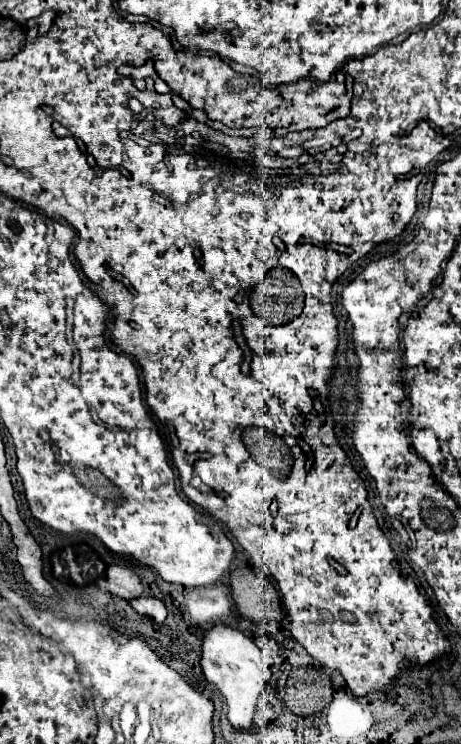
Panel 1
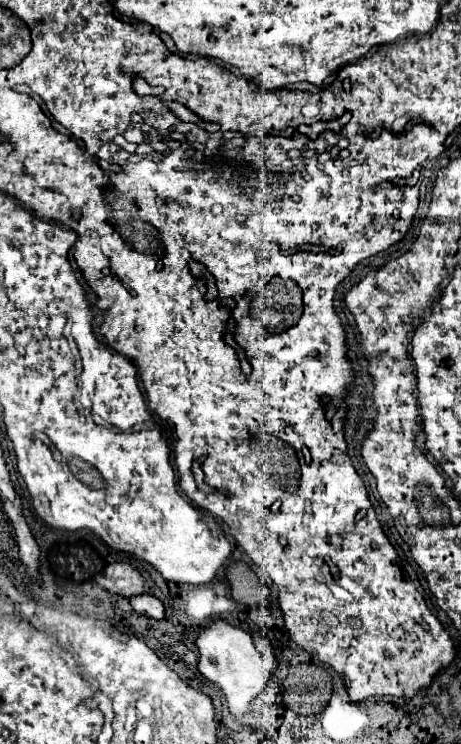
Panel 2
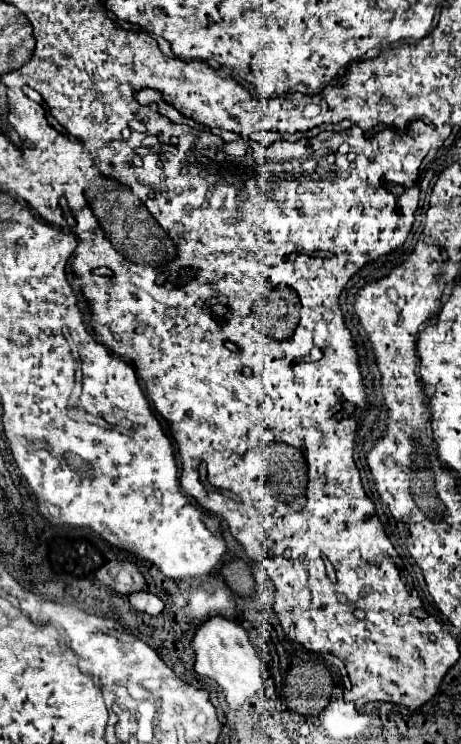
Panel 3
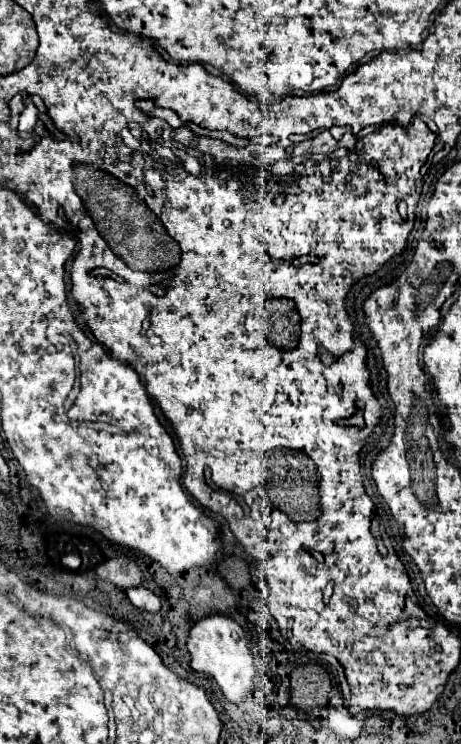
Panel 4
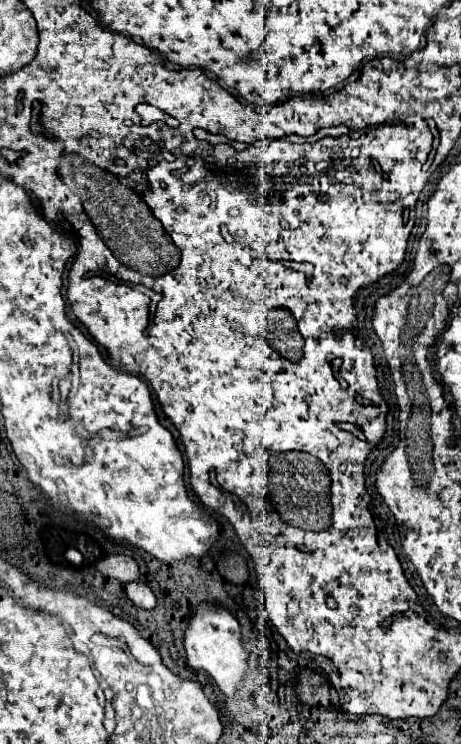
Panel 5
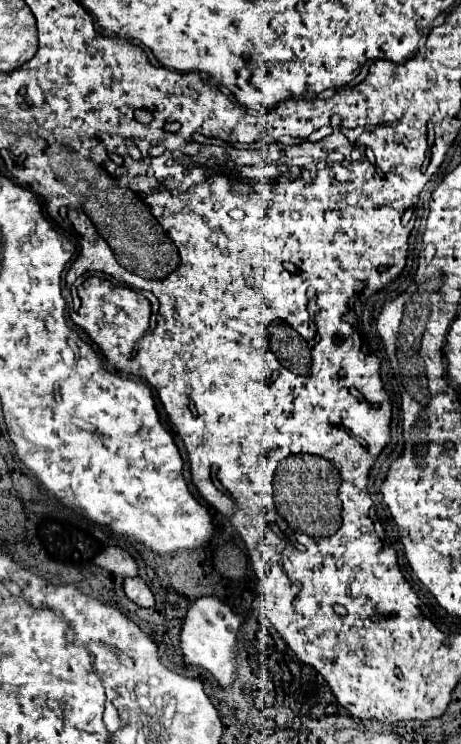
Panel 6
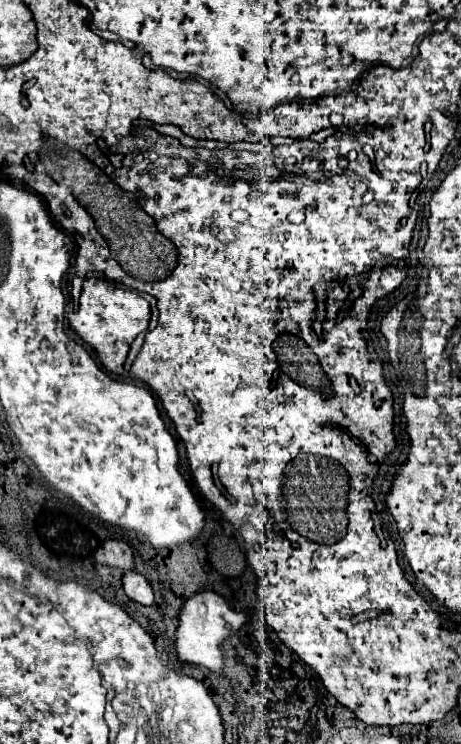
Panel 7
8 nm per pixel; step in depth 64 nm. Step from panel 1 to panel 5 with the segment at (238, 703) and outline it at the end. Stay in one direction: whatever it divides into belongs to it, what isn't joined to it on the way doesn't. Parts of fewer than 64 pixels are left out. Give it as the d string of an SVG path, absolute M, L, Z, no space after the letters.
M202 604L196 614L192 616L186 636L184 636L184 648L188 656L188 664L196 670L206 670L218 684L218 688L232 698L236 690L242 686L244 676L248 674L248 654L242 646L242 634L238 620L224 608L214 604Z

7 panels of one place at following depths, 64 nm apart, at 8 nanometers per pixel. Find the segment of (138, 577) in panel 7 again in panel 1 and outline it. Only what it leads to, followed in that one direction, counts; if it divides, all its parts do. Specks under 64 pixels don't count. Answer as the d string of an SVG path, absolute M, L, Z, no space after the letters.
M136 598L136 600L132 600L130 604L132 604L132 608L134 608L138 614L142 614L142 616L148 616L148 618L152 618L152 620L156 620L156 622L164 622L164 620L166 620L166 608L164 608L164 604L162 604L160 600L156 600L156 598Z

